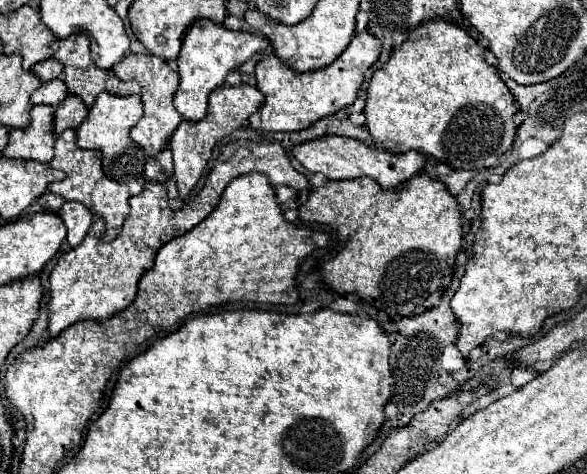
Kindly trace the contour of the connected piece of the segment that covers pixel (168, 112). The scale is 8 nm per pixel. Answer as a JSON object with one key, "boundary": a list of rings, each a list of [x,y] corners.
{"boundary":[[[133,53],[127,55],[121,63],[117,63],[117,67],[113,67],[113,73],[121,81],[131,79],[141,85],[141,91],[143,91],[141,99],[143,99],[145,113],[139,119],[139,123],[131,129],[131,141],[135,145],[139,145],[147,157],[157,157],[159,151],[165,149],[165,145],[167,145],[169,137],[173,135],[173,131],[177,129],[177,125],[181,123],[181,115],[173,107],[173,95],[179,85],[179,73],[175,69],[171,69],[171,65],[165,63],[163,59],[157,59],[153,55],[133,55]]]}

